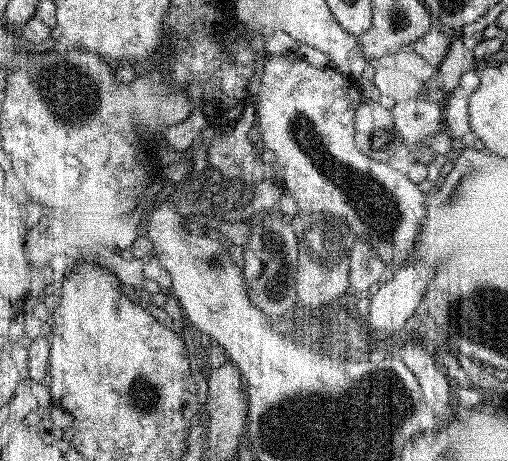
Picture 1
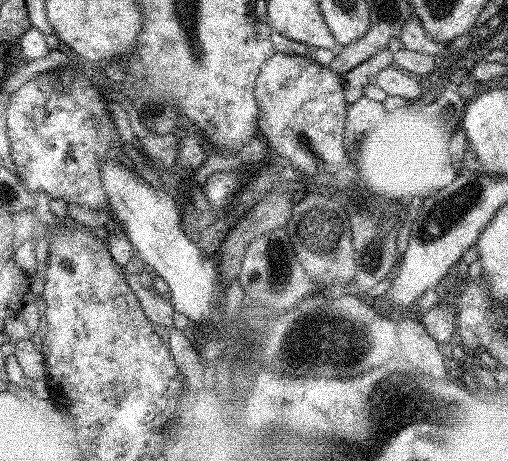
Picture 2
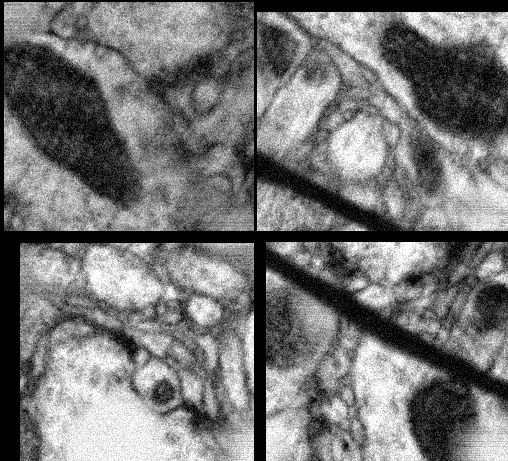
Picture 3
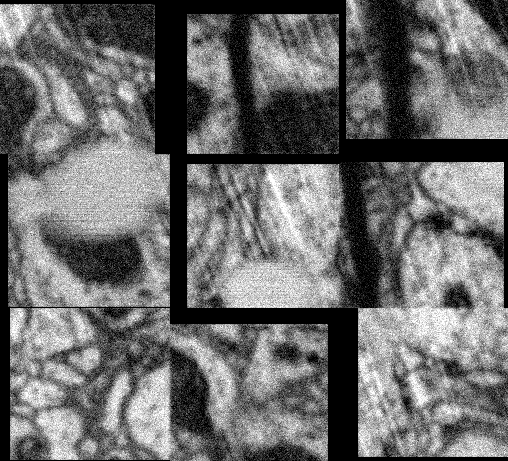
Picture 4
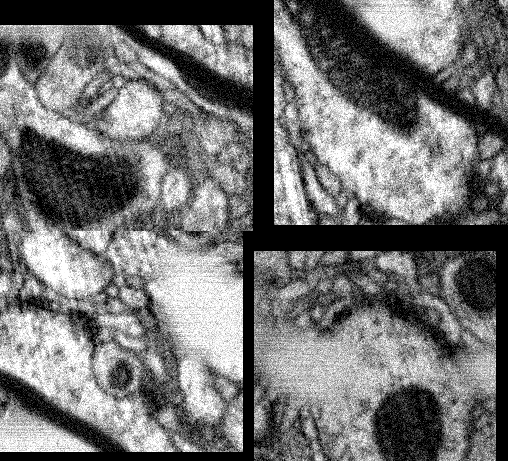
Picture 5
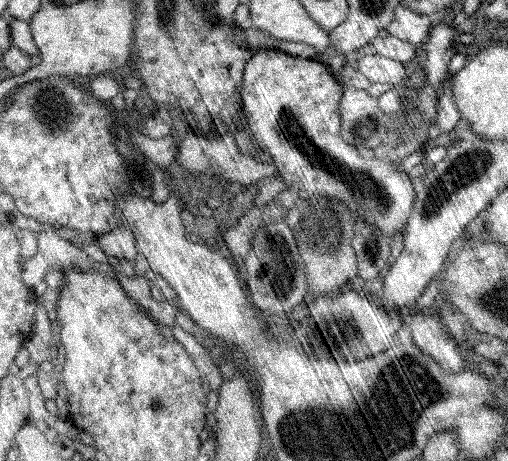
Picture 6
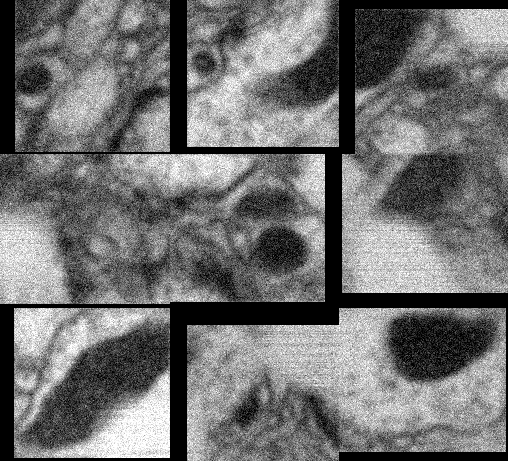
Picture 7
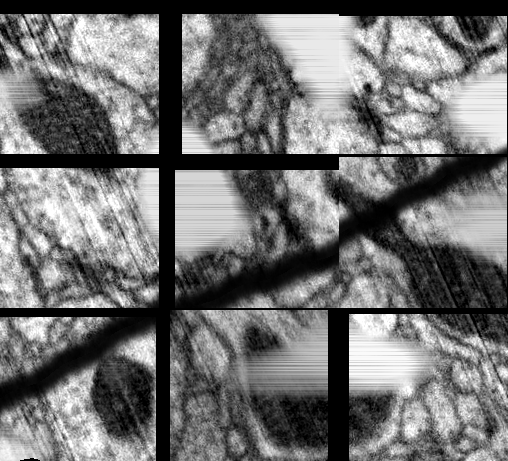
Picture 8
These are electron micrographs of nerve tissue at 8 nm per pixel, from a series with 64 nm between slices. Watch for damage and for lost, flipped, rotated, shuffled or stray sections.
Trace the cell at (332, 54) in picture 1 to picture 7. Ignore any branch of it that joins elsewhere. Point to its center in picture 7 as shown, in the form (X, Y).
(89, 101)

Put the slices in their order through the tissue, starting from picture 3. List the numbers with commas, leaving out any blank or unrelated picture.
3, 7, 5, 8, 4, 1, 6, 2

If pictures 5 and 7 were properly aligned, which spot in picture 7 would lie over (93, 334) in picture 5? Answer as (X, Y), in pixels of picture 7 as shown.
(156, 92)

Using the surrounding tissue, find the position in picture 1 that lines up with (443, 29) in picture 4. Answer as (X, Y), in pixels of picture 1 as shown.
(296, 193)

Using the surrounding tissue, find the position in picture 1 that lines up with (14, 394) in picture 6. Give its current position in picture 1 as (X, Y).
(0, 369)

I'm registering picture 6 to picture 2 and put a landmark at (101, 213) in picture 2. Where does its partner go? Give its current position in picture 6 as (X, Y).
(100, 229)

